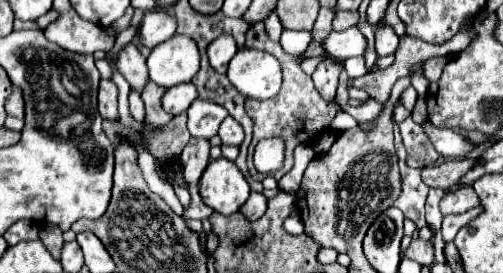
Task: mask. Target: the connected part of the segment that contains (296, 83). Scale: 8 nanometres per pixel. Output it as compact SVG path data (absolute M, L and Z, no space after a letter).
M259 22L255 26L249 28L247 32L247 46L249 48L257 48L257 50L265 50L269 54L273 54L279 62L281 62L281 68L283 68L283 86L279 90L279 94L271 100L251 100L247 98L245 102L245 108L247 108L247 114L253 118L255 126L253 126L253 142L249 146L249 156L247 156L247 164L249 164L249 174L257 180L257 182L263 182L265 180L265 174L257 172L255 166L253 166L253 144L257 144L261 138L269 138L269 136L281 136L287 144L287 152L285 152L285 166L273 174L275 180L281 180L281 176L285 176L291 166L293 166L293 150L295 146L299 144L311 144L311 140L317 140L323 132L329 130L333 118L343 110L339 106L337 100L323 100L319 96L319 92L315 90L313 86L313 80L311 76L307 76L303 70L301 70L301 62L299 62L299 56L291 56L287 52L283 52L281 44L279 42L271 42L267 32L265 32L265 24Z

